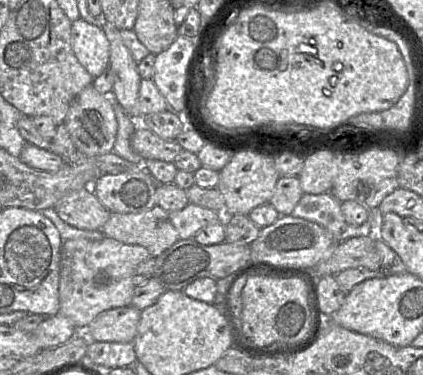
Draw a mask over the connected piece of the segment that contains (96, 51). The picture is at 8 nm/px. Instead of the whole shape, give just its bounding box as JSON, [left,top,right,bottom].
[71,18,110,78]

